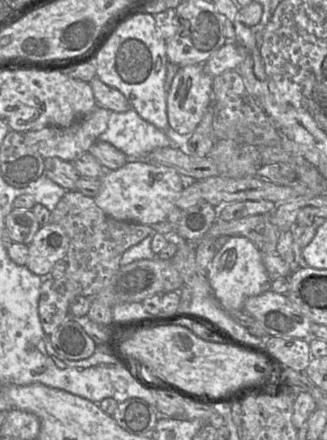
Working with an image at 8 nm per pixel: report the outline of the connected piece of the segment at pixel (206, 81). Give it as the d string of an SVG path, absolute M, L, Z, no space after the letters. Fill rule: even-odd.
M203 65L180 67L166 92L169 127L178 135L192 134L212 102L212 79Z

